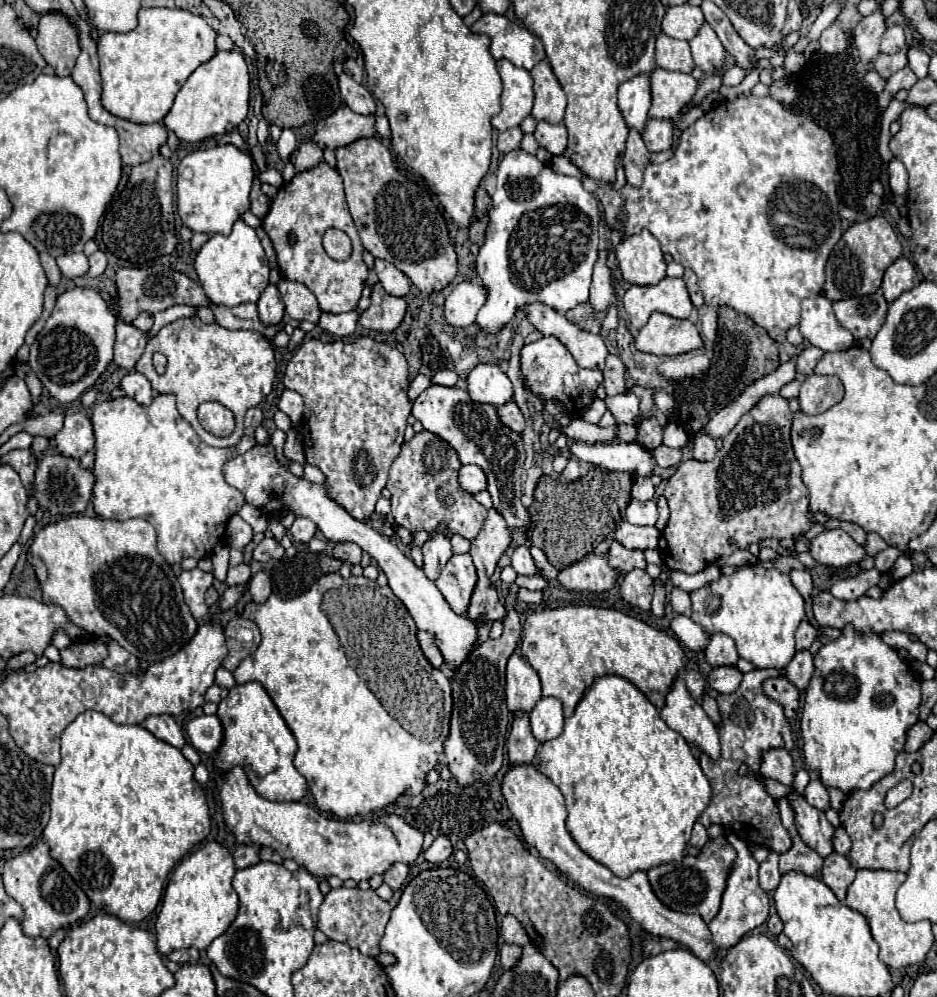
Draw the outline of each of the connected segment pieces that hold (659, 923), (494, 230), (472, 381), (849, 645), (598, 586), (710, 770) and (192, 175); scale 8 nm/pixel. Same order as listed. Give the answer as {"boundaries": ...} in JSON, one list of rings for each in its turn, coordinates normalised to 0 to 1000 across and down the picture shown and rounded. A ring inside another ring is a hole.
{"boundaries":[[[[567,767],[545,769],[545,773],[537,781],[537,797],[541,801],[543,813],[547,815],[547,819],[552,821],[552,825],[556,829],[560,846],[571,850],[580,862],[588,864],[612,886],[616,886],[620,892],[624,892],[629,896],[650,900],[650,902],[663,906],[671,914],[673,922],[678,922],[688,934],[725,944],[746,962],[757,964],[763,958],[763,950],[761,950],[755,926],[746,918],[731,918],[731,916],[720,916],[720,914],[712,912],[697,898],[695,888],[691,884],[691,878],[686,874],[678,874],[667,882],[656,880],[648,870],[633,864],[626,856],[622,856],[616,850],[616,846],[612,844],[609,836],[603,829],[603,823],[605,823],[603,801],[599,797],[599,793],[582,777],[577,777]]],[[[547,149],[541,153],[530,170],[530,190],[526,194],[526,208],[522,212],[522,226],[518,244],[511,250],[507,272],[513,286],[520,290],[520,302],[509,316],[509,326],[515,334],[533,334],[545,324],[550,314],[567,302],[582,304],[584,308],[603,314],[616,306],[626,304],[631,274],[637,262],[639,246],[639,206],[637,200],[626,194],[620,180],[592,174],[588,165],[577,163],[571,155]]],[[[511,364],[498,378],[498,394],[507,404],[535,408],[545,402],[547,388],[543,378],[526,364]]],[[[910,627],[898,633],[898,639],[878,647],[870,657],[870,675],[859,693],[855,715],[857,757],[866,773],[870,773],[880,789],[908,795],[927,791],[955,769],[955,759],[964,751],[968,733],[979,725],[983,705],[983,683],[972,675],[970,667],[959,661],[936,635],[917,635]]],[[[641,555],[641,557],[626,557],[622,563],[601,571],[594,577],[594,583],[605,591],[644,595],[654,591],[661,579],[663,579],[661,573],[650,567],[648,555]]],[[[836,671],[801,673],[793,677],[793,683],[784,695],[767,697],[765,707],[769,715],[769,725],[765,725],[765,733],[769,743],[769,759],[761,763],[752,755],[746,757],[748,771],[761,791],[761,801],[752,811],[757,825],[769,827],[778,834],[782,831],[793,844],[819,850],[829,858],[844,852],[844,838],[834,825],[829,803],[819,795],[814,785],[816,781],[810,771],[814,765],[814,757],[821,751],[827,749],[836,749],[840,753],[846,751],[844,727],[836,717],[836,709],[812,693],[812,685],[816,681],[831,677],[836,677]],[[793,765],[801,771],[801,777],[789,777],[789,769]]],[[[251,145],[206,151],[193,159],[189,170],[189,214],[206,234],[242,236],[247,234],[249,224],[268,210],[266,194],[270,180],[272,172],[268,155]]]]}

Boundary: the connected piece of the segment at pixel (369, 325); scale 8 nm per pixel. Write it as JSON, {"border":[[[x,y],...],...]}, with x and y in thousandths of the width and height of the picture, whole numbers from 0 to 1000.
{"border":[[[402,284],[396,292],[396,308],[385,316],[383,326],[394,332],[419,334],[426,328],[426,322],[430,322],[432,308],[434,306],[430,298],[411,294],[407,284]]]}

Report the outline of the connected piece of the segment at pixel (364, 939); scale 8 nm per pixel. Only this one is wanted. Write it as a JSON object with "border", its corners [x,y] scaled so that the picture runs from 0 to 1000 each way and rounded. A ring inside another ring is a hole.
{"border":[[[364,890],[364,892],[353,892],[347,898],[345,908],[340,910],[338,930],[349,938],[349,942],[370,946],[372,950],[379,950],[394,960],[402,960],[407,956],[404,944],[409,940],[409,934],[411,934],[415,920],[417,920],[415,906],[404,902],[398,892],[385,894],[383,890],[379,890],[379,892]]]}

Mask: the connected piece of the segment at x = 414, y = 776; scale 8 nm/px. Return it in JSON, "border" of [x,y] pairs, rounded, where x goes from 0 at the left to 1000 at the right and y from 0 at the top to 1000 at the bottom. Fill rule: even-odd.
{"border":[[[360,575],[347,577],[343,579],[328,595],[313,599],[313,601],[300,601],[296,597],[289,597],[283,605],[266,605],[259,613],[259,619],[268,621],[274,625],[276,633],[279,633],[279,647],[274,649],[272,655],[264,657],[255,669],[249,673],[249,679],[255,687],[266,685],[266,683],[276,683],[287,699],[291,701],[291,705],[296,707],[300,719],[304,721],[306,729],[311,731],[311,735],[317,741],[317,755],[315,755],[315,771],[326,779],[328,783],[328,791],[336,801],[336,807],[347,813],[353,815],[362,821],[370,821],[383,815],[396,815],[400,811],[409,811],[417,805],[424,803],[426,797],[447,797],[456,785],[456,775],[466,767],[471,755],[473,755],[473,747],[479,735],[479,725],[481,725],[481,711],[483,711],[483,699],[481,699],[481,681],[471,673],[464,671],[451,657],[447,643],[445,643],[445,629],[443,623],[439,621],[439,617],[434,615],[432,607],[428,607],[428,603],[419,597],[419,593],[415,589],[404,589],[400,583],[394,583],[390,579],[372,579],[372,581],[364,581]],[[343,611],[400,611],[400,615],[345,615]]]}

